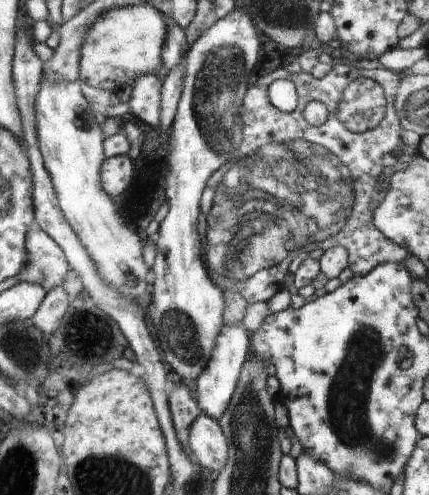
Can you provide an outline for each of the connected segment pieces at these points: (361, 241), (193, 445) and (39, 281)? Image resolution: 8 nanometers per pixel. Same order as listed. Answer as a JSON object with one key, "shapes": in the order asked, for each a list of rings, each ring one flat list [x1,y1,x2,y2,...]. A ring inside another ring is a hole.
{"shapes":[[[336,64,320,79,304,72,290,74,286,69,274,70,247,88,243,98,243,142,231,153,231,162,226,163,207,181,200,204,200,240,208,238,208,268,212,268,212,276,216,276,220,288,230,290,235,287,248,305,268,303,270,298,285,289,284,278,289,272,289,260,294,255,314,249,324,252,337,245,346,248,348,267,355,277,368,275,368,272,384,262,404,262,408,258,409,252,402,245,396,245,384,237,373,224,377,200,374,184,381,180,383,157,385,154,401,154,406,147,401,137,402,124,394,110,396,92,402,77,401,73,386,68,364,70,348,64],[363,75,382,86,387,111,376,128,354,133,338,120,335,109,342,100,344,88],[276,79,288,79,294,84,299,98,294,112,281,112,270,103,268,88],[312,100,321,101,328,109,328,120,321,126,310,126,304,118,303,111]],[[203,413,188,428,188,448,195,460,216,476,227,460,227,442,216,419]],[[37,223,32,224,31,232,28,232,27,260,28,268,22,268,18,278,36,284,46,292,63,284,70,270,60,246]]]}

